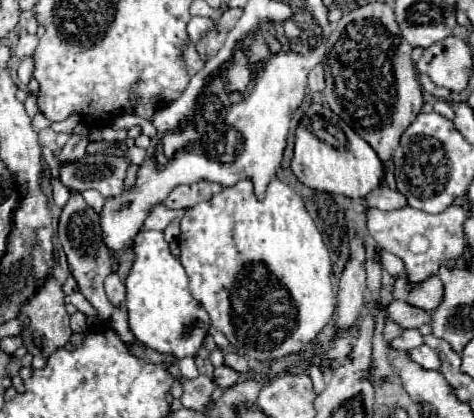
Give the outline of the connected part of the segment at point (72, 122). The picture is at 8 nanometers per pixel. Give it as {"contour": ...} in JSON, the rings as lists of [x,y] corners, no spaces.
{"contour":[[[72,114],[72,116],[68,116],[66,120],[52,124],[50,128],[52,128],[54,132],[66,132],[66,134],[70,134],[70,132],[72,132],[72,128],[74,128],[78,122],[80,122],[80,114]]]}

